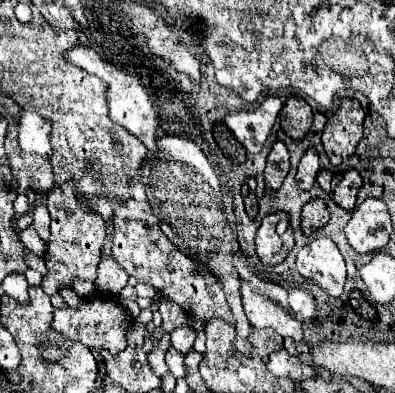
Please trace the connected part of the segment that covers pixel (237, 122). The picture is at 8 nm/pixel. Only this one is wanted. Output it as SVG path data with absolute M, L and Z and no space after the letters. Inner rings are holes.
M269 95L257 109L229 113L225 123L249 153L259 153L277 121L281 107L283 101L275 95Z

